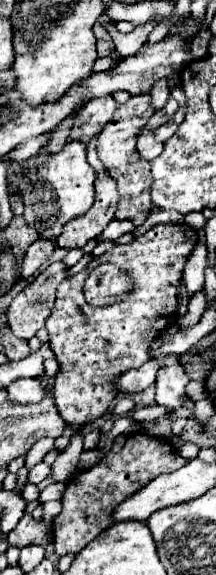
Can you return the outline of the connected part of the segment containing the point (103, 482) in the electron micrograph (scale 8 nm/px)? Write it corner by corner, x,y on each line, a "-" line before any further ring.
132,434
126,438
126,444
120,452
108,450
106,456
92,466
76,474
68,484
62,496
62,512
56,516
52,532
54,552
62,554
78,554
92,538
96,538
102,530
108,528
108,520
104,520
104,512
112,508
112,504
120,504
120,500
128,498
132,492
140,490
146,480
160,476
164,472
174,472
182,468
186,460
172,448
168,440
152,438
148,434

